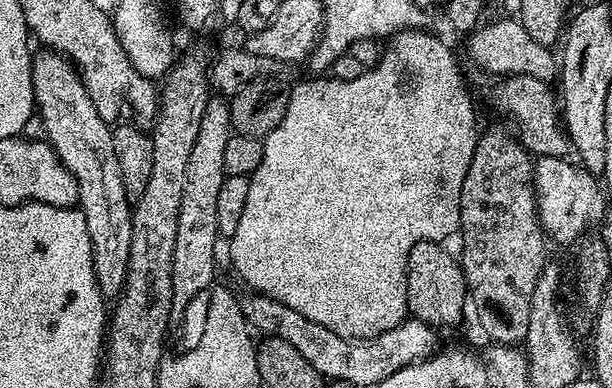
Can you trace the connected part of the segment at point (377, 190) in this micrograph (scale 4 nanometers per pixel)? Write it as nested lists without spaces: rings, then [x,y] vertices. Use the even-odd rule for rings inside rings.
[[[406,28],[394,33],[385,42],[379,61],[356,79],[341,81],[333,75],[311,76],[290,89],[284,119],[280,119],[277,127],[262,141],[260,167],[249,176],[248,199],[240,215],[240,224],[228,239],[230,261],[250,291],[271,297],[292,311],[300,311],[304,319],[312,319],[312,323],[320,323],[320,327],[328,327],[328,331],[336,331],[341,337],[375,337],[407,320],[406,264],[412,247],[421,241],[445,242],[445,237],[453,233],[455,236],[460,229],[460,191],[476,151],[480,125],[474,122],[474,101],[453,51],[440,38],[424,32],[421,28]]]

